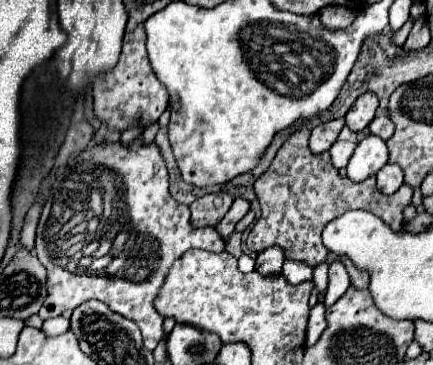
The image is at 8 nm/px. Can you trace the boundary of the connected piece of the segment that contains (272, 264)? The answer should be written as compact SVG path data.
M270 246L270 250L262 250L256 256L256 270L260 274L278 274L282 270L284 254L278 250L278 246Z

